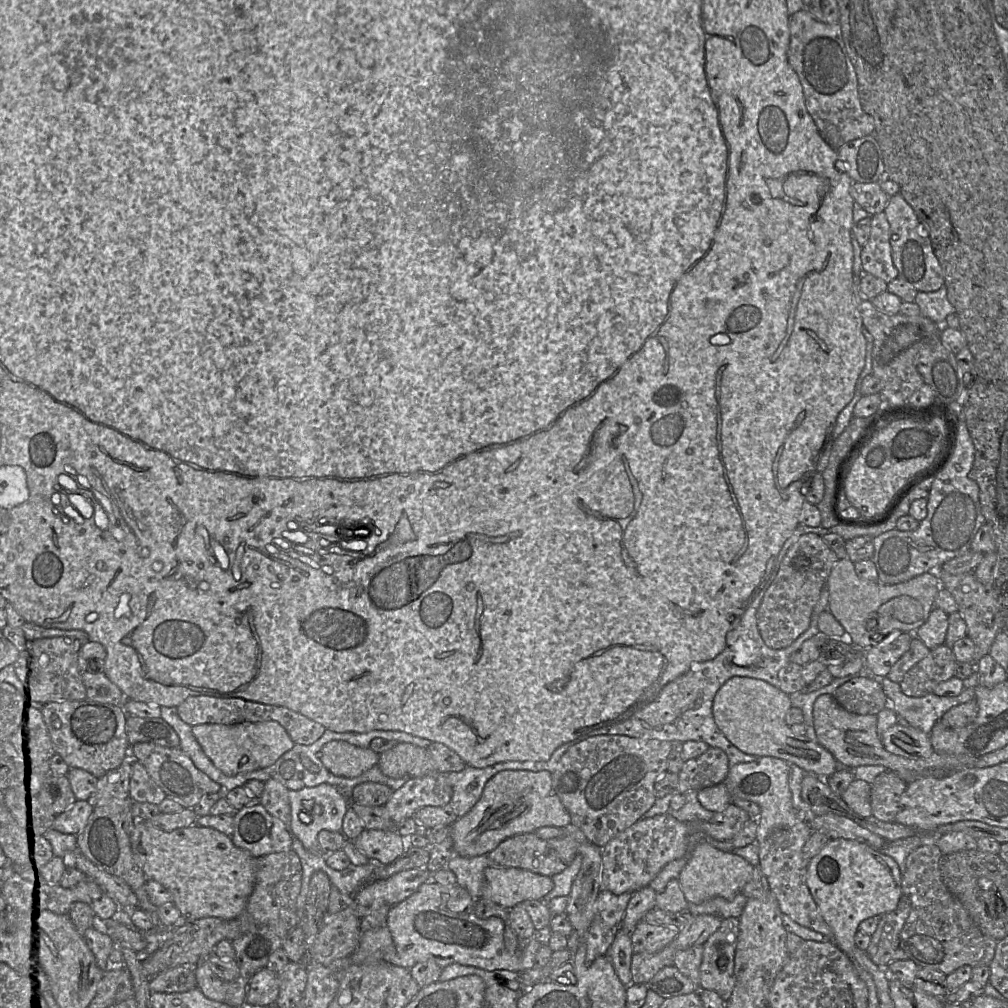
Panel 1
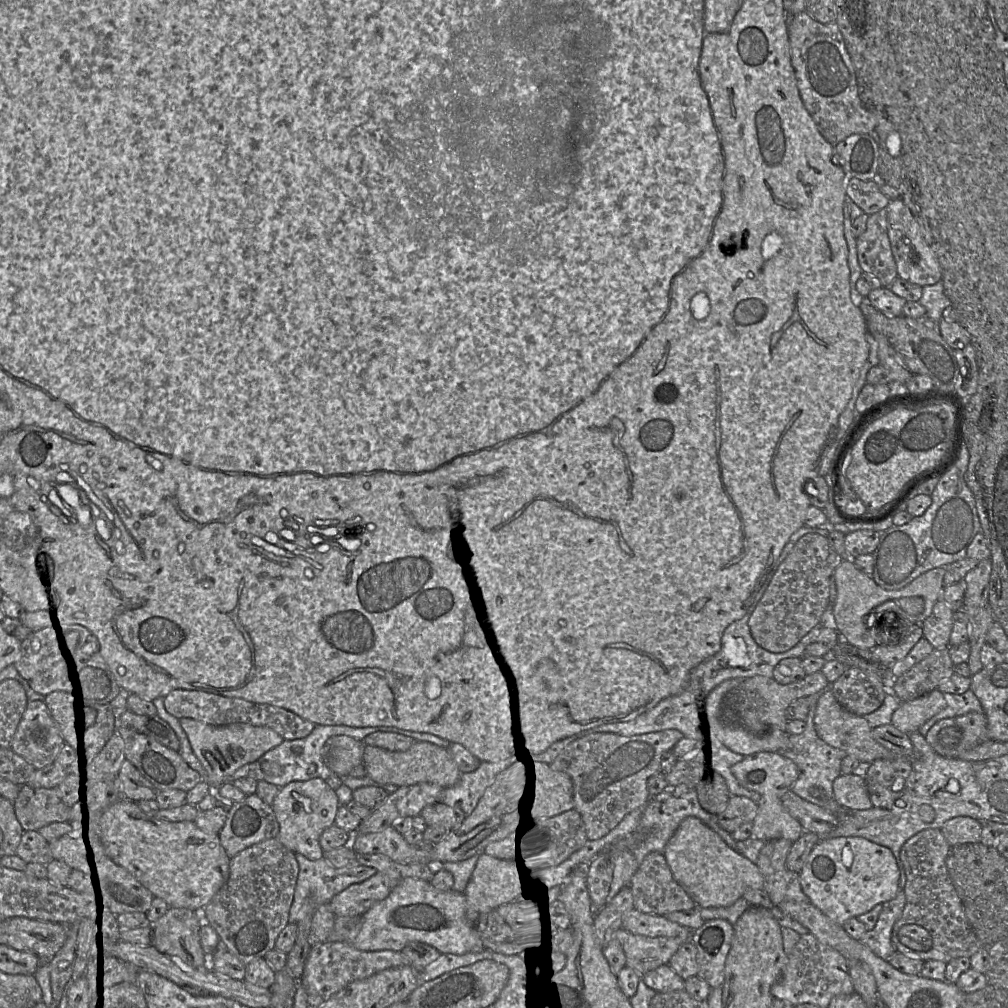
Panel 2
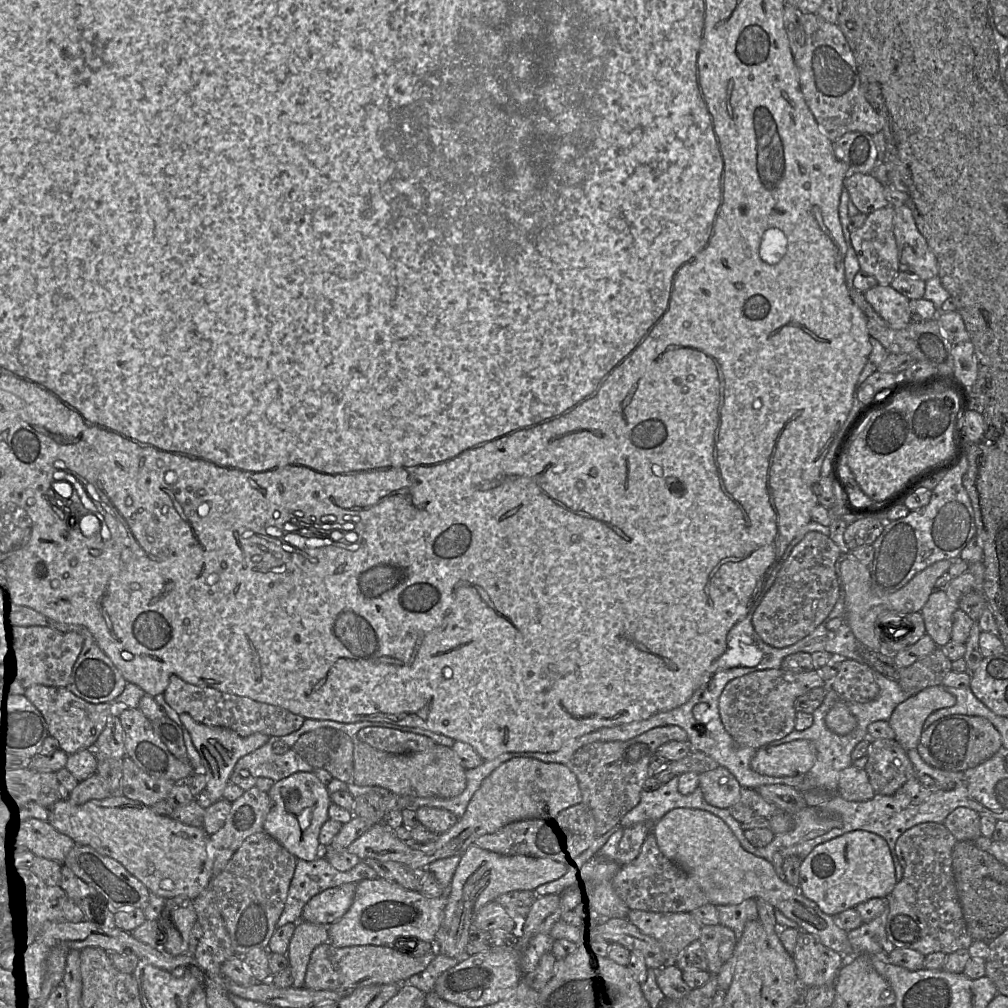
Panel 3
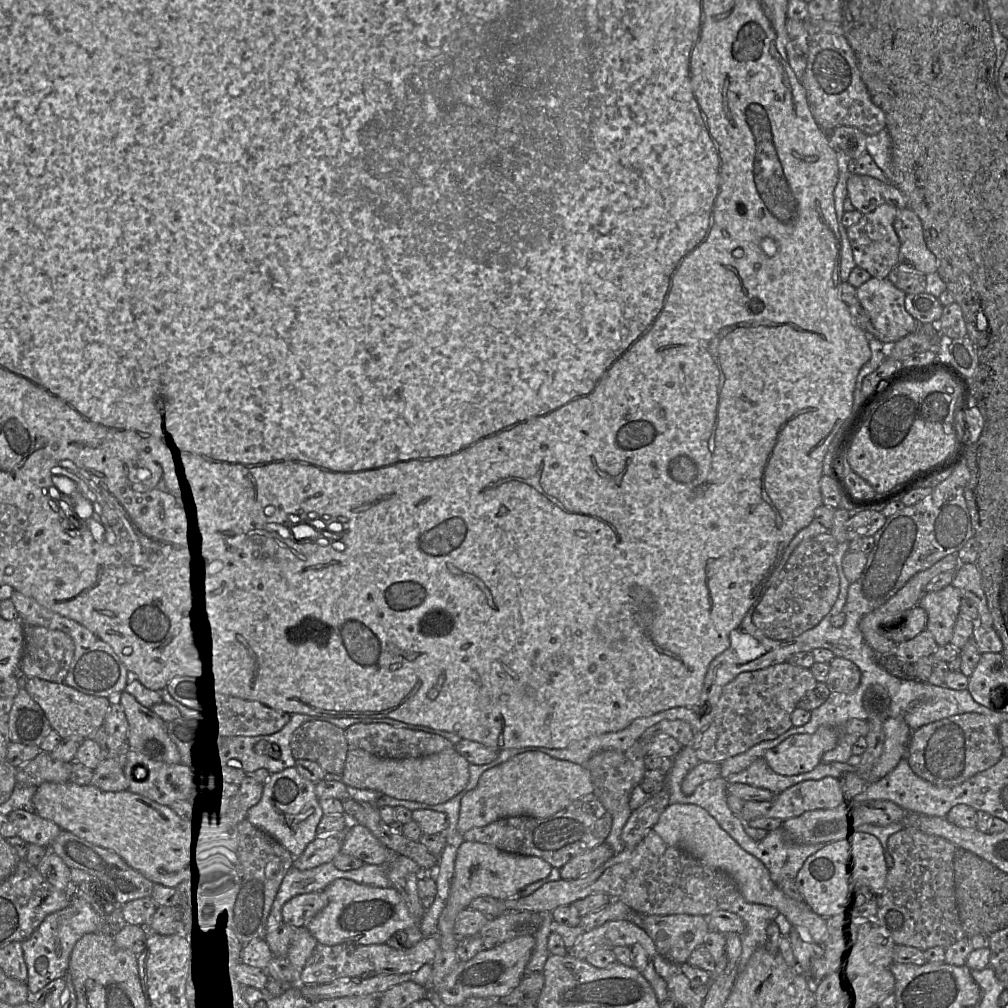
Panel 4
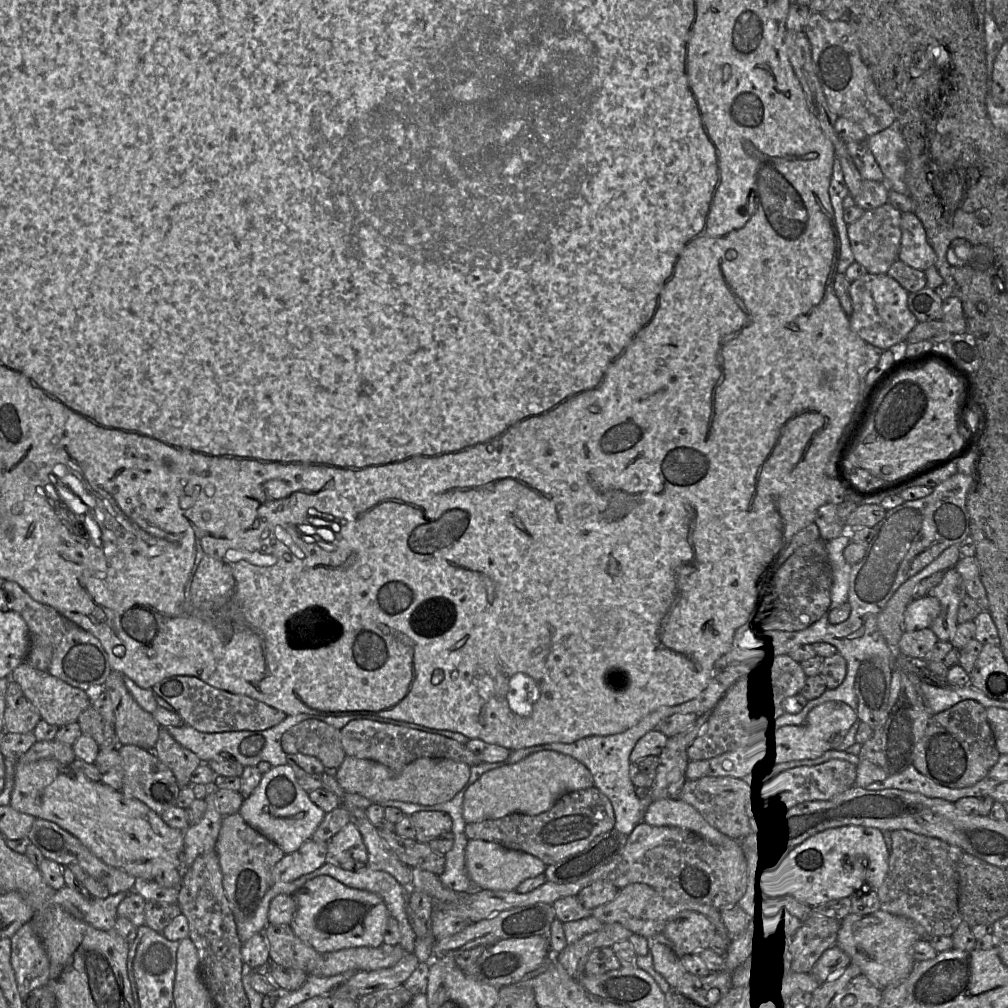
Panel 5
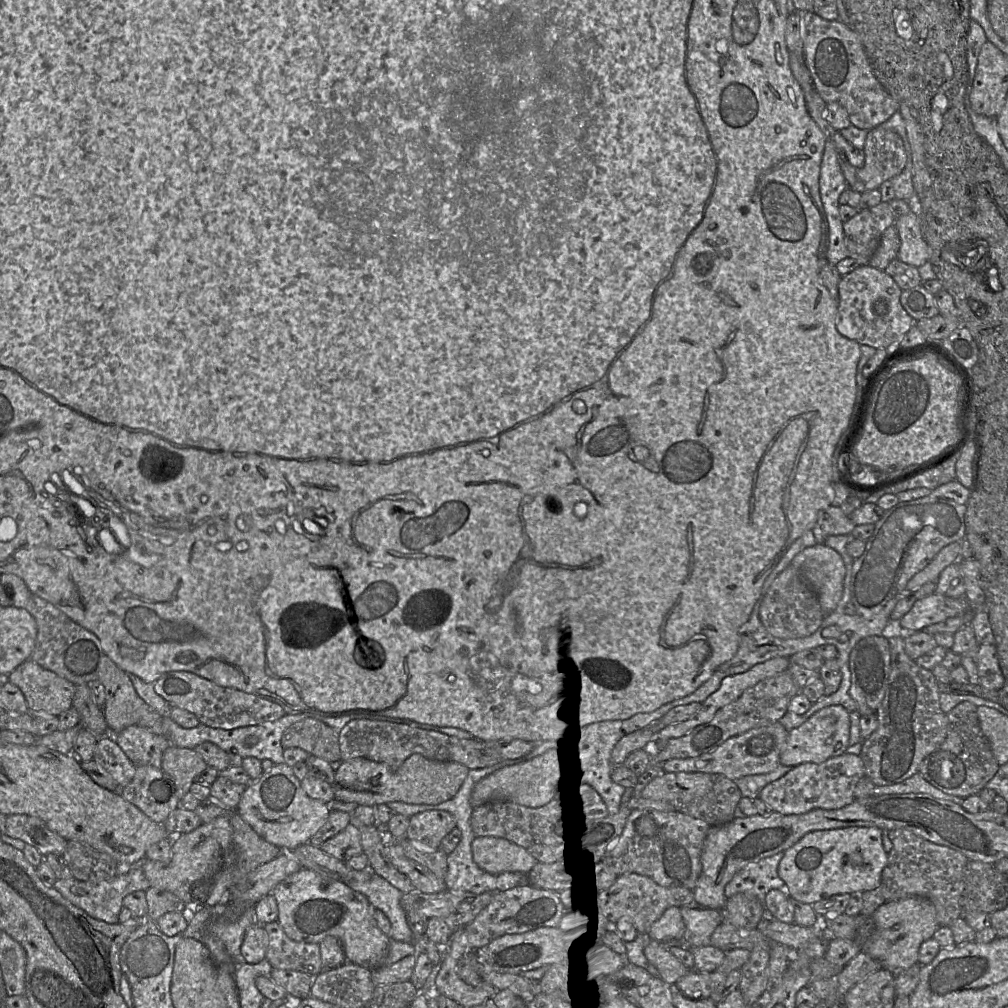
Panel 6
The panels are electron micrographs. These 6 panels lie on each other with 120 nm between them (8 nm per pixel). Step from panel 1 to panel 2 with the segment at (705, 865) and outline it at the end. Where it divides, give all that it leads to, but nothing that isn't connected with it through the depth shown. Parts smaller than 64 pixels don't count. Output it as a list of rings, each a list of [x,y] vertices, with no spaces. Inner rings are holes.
[[[687,817],[679,824],[662,854],[675,880],[698,907],[729,907],[742,898],[747,889],[764,889],[764,878],[758,866],[730,848],[697,817]]]

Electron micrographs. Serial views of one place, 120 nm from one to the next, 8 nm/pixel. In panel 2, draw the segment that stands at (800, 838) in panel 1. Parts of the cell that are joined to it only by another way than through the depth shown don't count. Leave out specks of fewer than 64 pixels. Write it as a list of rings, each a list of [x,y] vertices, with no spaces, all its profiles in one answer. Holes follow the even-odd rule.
[[[787,839],[766,841],[758,857],[764,890],[776,907],[784,901],[810,902],[802,890],[799,874],[786,867],[792,845],[793,842]]]

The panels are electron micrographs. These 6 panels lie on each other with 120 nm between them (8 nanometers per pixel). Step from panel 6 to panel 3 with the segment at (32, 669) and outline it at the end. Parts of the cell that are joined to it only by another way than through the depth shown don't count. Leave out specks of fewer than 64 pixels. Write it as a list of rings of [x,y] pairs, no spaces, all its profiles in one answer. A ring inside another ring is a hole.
[[[38,686],[30,689],[32,697],[47,718],[50,735],[59,741],[61,749],[69,755],[93,749],[109,717],[117,709],[115,703],[88,702],[76,696],[68,687]]]

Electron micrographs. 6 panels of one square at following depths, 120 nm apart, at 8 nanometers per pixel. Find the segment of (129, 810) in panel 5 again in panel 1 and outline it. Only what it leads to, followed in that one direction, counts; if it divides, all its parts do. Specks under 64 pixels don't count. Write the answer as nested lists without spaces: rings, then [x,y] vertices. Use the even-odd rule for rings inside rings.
[[[135,820],[130,834],[133,857],[147,880],[161,884],[172,895],[181,921],[201,918],[236,919],[245,909],[255,885],[255,861],[237,848],[230,836],[193,824],[171,831],[159,829],[145,820]]]

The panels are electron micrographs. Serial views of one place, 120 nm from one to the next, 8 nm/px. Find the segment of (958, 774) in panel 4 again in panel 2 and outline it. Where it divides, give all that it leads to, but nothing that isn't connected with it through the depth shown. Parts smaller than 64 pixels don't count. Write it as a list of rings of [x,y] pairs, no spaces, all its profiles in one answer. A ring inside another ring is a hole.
[[[970,712],[944,718],[931,727],[925,736],[925,740],[938,755],[946,758],[958,758],[963,752],[988,740],[986,717],[984,713]]]

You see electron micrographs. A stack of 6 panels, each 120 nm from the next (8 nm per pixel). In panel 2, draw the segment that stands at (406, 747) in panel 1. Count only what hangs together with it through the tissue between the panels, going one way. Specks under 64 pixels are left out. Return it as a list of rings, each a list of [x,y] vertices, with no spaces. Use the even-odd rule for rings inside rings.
[[[416,741],[406,751],[389,751],[365,745],[362,764],[365,767],[366,775],[378,784],[397,787],[426,782],[447,788],[455,785],[462,775],[446,748],[426,741]]]

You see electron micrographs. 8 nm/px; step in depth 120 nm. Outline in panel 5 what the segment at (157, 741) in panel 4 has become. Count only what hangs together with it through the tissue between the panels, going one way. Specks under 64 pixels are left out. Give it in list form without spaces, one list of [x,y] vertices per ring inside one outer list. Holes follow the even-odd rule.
[[[113,670],[101,690],[108,693],[112,701],[115,718],[113,726],[121,746],[134,745],[153,751],[162,727],[155,720],[152,713],[145,711],[134,700],[123,681],[123,675]]]

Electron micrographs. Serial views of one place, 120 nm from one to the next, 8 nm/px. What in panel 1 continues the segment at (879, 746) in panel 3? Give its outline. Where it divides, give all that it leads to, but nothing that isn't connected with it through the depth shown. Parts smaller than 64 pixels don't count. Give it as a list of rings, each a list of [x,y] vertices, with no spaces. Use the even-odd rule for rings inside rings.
[[[893,771],[879,774],[871,784],[872,816],[883,822],[895,822],[899,800],[907,785]]]

